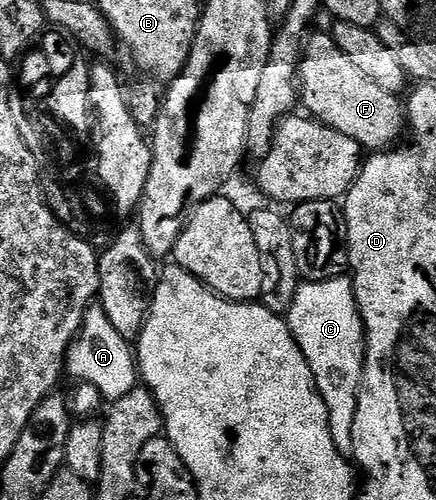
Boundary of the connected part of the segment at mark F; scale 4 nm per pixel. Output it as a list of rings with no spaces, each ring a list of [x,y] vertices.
[[[313,33],[307,39],[300,60],[298,98],[307,113],[317,122],[358,140],[368,152],[391,150],[406,134],[406,106],[397,95],[386,92],[350,61],[350,56],[338,48],[331,33]]]

